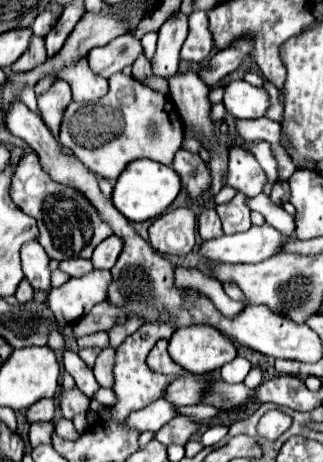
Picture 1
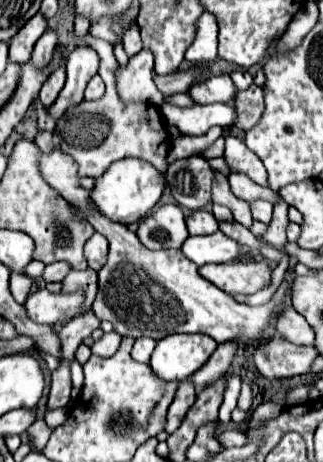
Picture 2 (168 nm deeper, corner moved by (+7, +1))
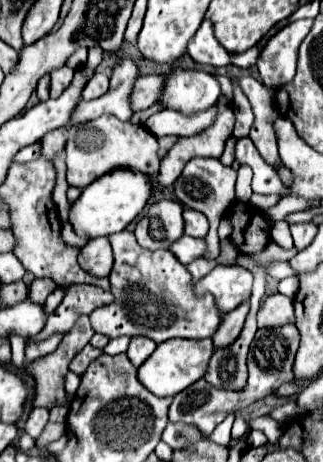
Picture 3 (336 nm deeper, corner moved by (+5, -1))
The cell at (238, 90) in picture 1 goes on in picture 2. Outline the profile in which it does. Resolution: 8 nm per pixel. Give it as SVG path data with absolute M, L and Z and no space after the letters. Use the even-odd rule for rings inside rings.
M223 74L223 76L211 76L207 80L197 80L189 88L189 96L195 104L213 104L213 102L231 102L235 96L237 88L233 80Z

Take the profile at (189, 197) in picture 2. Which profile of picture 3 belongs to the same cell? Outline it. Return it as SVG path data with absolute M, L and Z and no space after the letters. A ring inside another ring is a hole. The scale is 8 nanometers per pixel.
M193 158L191 162L187 162L187 166L183 168L183 174L179 176L179 180L175 180L173 188L175 188L175 196L183 206L189 206L197 212L203 212L211 224L209 234L207 234L207 256L205 258L217 258L219 256L219 236L217 236L217 226L219 220L225 216L225 212L229 210L229 206L235 202L235 178L237 172L233 168L223 166L217 158Z

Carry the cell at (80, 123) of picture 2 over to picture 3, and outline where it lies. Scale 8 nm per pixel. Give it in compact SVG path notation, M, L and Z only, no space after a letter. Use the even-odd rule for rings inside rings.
M103 114L87 124L69 126L65 144L65 162L67 162L67 182L77 188L89 186L93 180L115 168L131 168L141 170L149 176L159 174L159 154L157 154L157 138L143 126L121 122L111 114Z

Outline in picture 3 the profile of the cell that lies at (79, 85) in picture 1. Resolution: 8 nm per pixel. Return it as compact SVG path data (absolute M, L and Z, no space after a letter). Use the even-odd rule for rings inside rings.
M95 72L93 78L87 82L85 90L83 90L83 100L93 100L93 98L99 98L107 92L109 88L109 76L107 74L101 74L101 72Z

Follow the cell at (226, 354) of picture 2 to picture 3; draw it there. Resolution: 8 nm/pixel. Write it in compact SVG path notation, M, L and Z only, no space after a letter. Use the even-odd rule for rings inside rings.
M243 302L241 306L237 306L235 310L227 312L227 316L221 322L221 330L217 330L213 334L213 344L215 348L223 348L223 346L231 346L231 342L235 342L235 338L239 338L241 330L243 330L243 322L245 316L249 312L249 302Z

